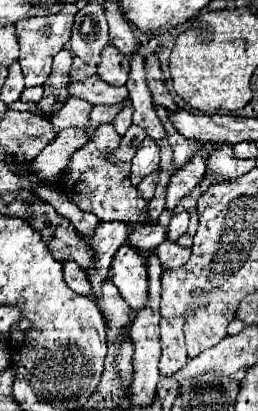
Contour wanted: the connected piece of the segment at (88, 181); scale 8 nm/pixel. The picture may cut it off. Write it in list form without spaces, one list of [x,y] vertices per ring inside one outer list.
[[[105,124],[99,126],[93,132],[93,138],[79,148],[71,160],[69,160],[69,170],[65,170],[61,174],[63,178],[63,194],[77,204],[81,210],[85,212],[93,212],[101,222],[109,222],[109,220],[119,220],[119,222],[139,222],[139,224],[147,224],[149,212],[147,206],[149,202],[143,200],[137,192],[137,188],[131,184],[129,180],[129,164],[111,164],[107,160],[107,154],[111,150],[115,150],[121,142],[121,136],[115,132],[113,124]]]

